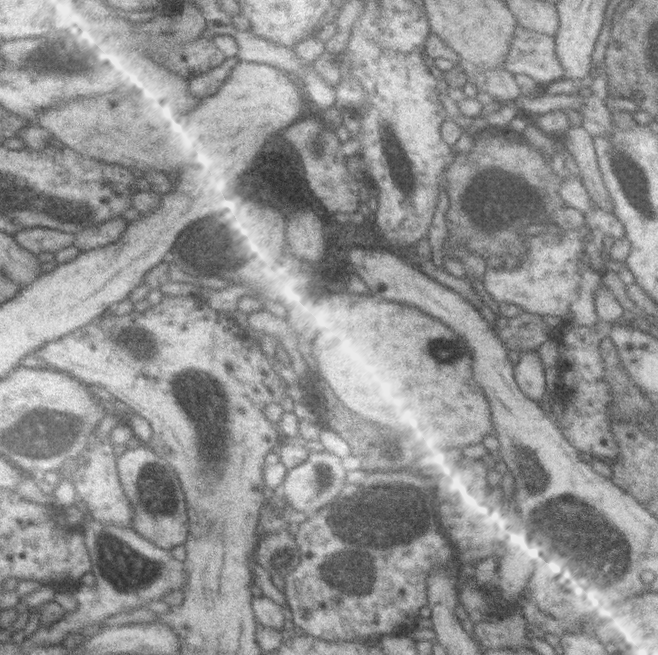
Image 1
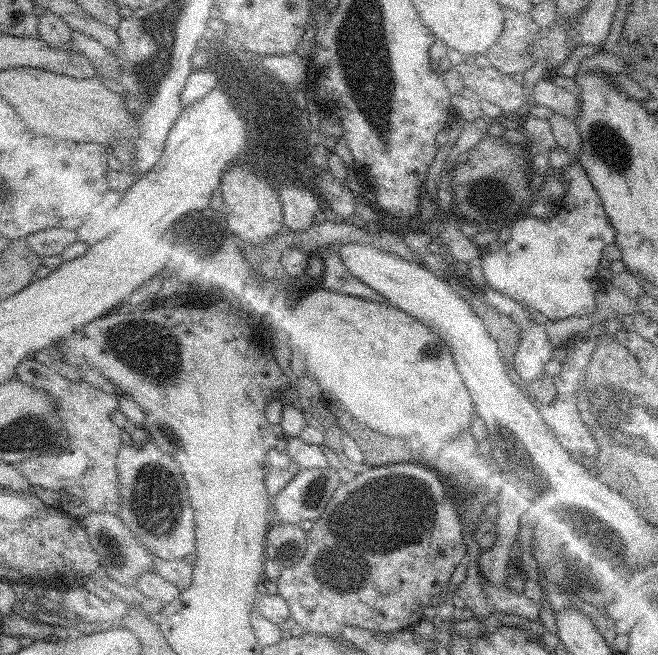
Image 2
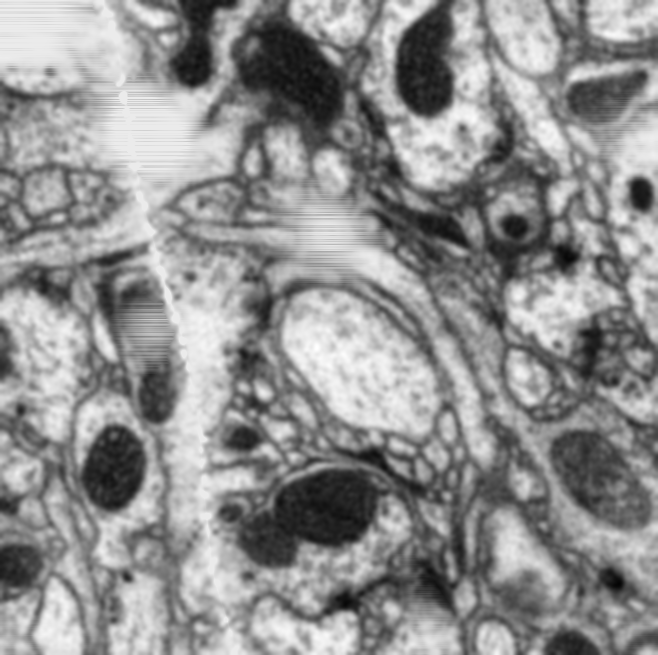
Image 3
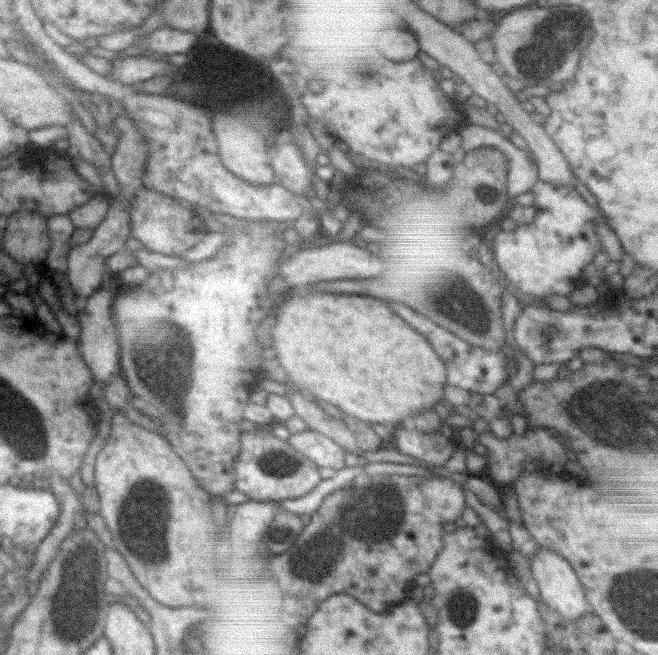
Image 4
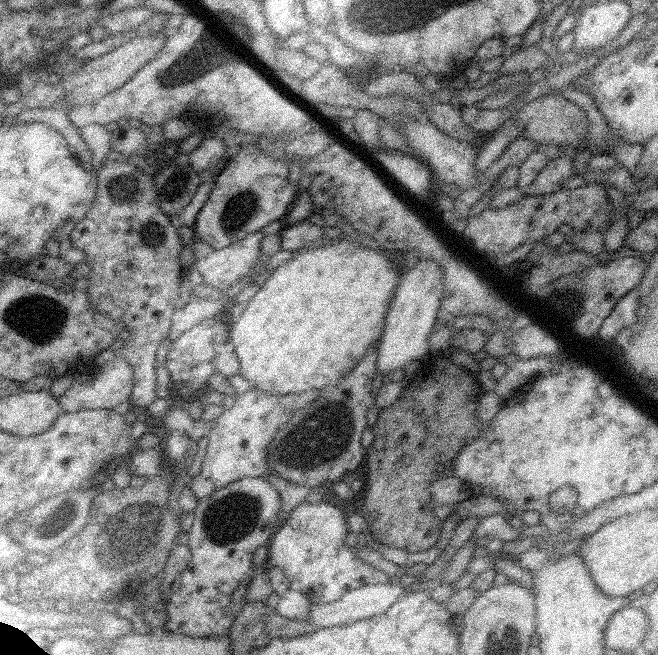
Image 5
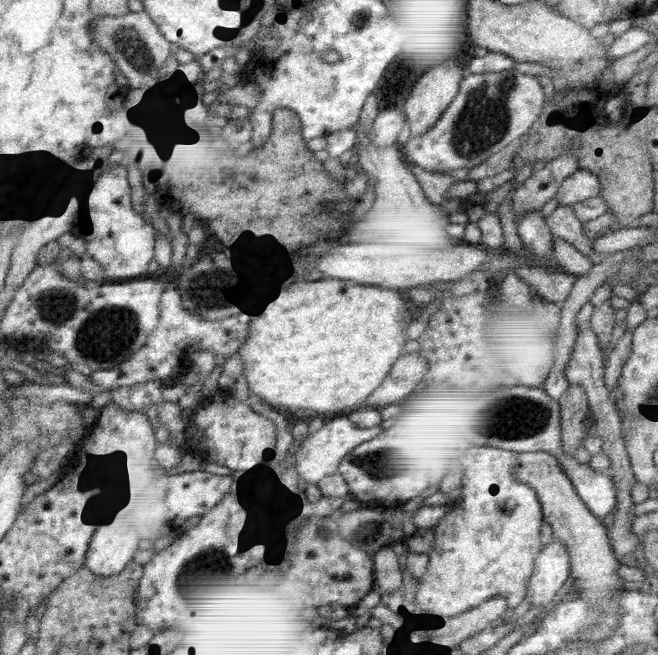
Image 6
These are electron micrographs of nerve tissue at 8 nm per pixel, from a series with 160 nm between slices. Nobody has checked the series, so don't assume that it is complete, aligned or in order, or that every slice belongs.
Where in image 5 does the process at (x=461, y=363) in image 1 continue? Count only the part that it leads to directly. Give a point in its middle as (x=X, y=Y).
(x=315, y=317)

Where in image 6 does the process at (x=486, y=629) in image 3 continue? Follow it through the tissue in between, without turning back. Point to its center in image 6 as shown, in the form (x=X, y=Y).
(x=114, y=544)

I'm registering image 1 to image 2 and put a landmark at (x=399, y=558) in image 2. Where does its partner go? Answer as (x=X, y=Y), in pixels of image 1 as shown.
(x=396, y=557)

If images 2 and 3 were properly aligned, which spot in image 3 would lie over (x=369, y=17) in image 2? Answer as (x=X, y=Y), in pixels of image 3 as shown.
(x=443, y=32)

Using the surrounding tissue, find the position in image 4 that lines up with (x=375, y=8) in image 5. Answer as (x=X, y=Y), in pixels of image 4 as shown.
(x=13, y=426)

